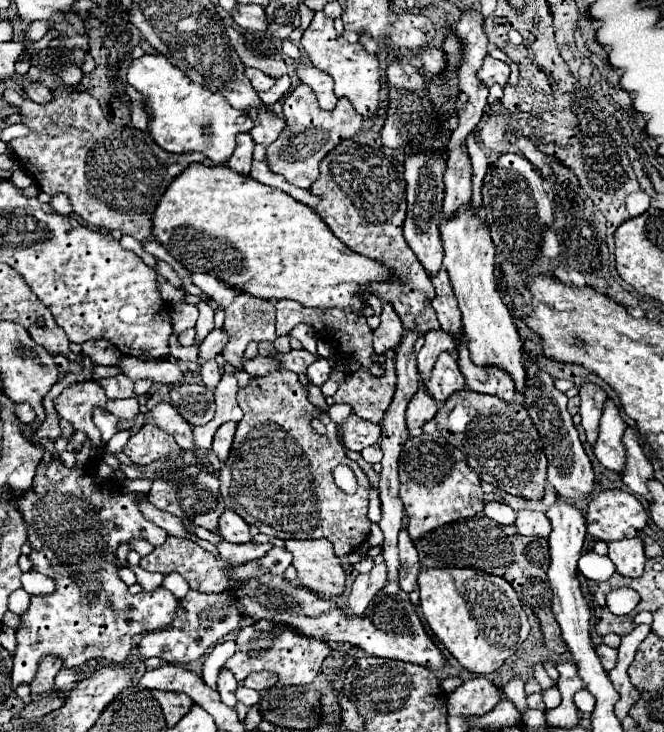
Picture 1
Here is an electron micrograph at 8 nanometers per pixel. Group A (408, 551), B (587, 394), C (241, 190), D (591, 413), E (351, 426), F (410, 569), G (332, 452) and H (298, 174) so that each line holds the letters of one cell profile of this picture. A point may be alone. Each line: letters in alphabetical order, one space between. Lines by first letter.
A F
B D
C
E
G
H

